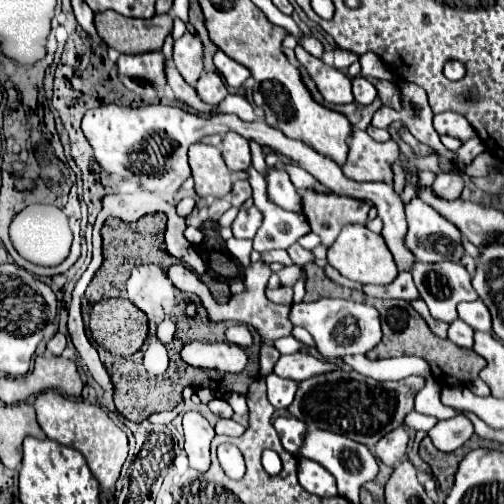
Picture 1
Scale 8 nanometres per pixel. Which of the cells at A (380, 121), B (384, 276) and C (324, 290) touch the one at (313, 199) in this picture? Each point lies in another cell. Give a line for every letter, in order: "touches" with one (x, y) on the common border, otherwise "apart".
A: apart
B: touches (342, 229)
C: apart

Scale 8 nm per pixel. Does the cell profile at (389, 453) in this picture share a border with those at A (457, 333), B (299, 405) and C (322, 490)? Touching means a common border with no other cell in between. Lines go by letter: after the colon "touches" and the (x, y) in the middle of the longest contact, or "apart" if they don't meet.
A: apart
B: touches (384, 435)
C: apart

